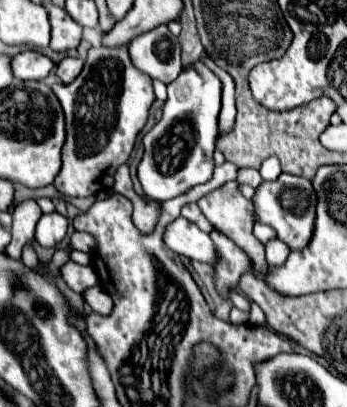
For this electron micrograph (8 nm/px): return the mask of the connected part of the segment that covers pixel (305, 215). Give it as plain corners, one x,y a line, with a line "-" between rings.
282,173
276,181
262,181
260,187
256,187
252,203
256,223
274,227
278,239
284,241
290,249
304,249
308,245
314,229
314,207
316,207
316,195
308,179

